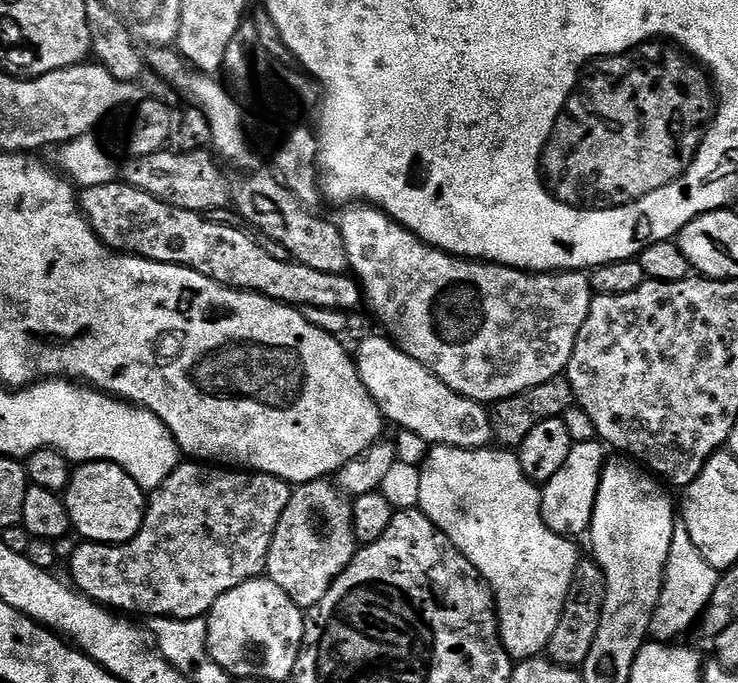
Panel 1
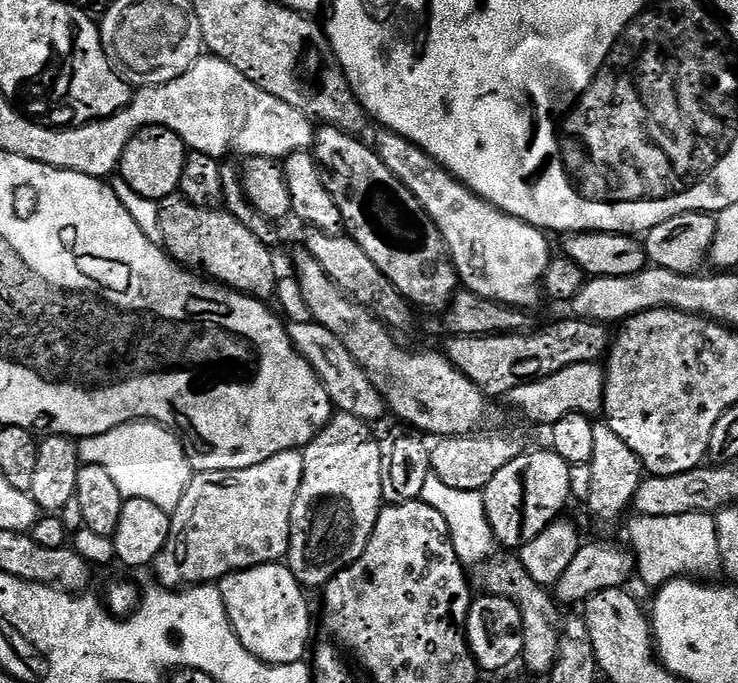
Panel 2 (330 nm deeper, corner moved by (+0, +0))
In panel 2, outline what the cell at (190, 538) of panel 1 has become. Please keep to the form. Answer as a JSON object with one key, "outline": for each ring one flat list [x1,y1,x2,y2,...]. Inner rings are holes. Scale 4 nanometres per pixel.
{"outline":[[300,450,279,452,258,466,242,470,196,472,182,494,182,502,171,512,172,525,166,546,154,565,155,579,163,588,183,590,198,584,219,582,231,572,241,572,259,564,283,561,290,546,290,514,294,514,294,498,302,486,304,453]]}

